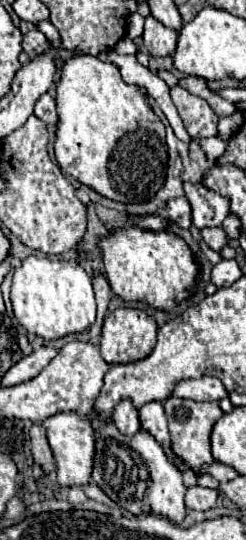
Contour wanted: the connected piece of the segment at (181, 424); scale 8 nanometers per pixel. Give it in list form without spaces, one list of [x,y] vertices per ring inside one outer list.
[[[167,398],[165,400],[165,414],[169,420],[169,434],[171,434],[171,448],[177,458],[189,464],[193,470],[199,470],[201,464],[211,464],[213,456],[209,452],[209,432],[215,420],[223,414],[217,402],[195,402],[195,400],[181,400],[181,398]]]

